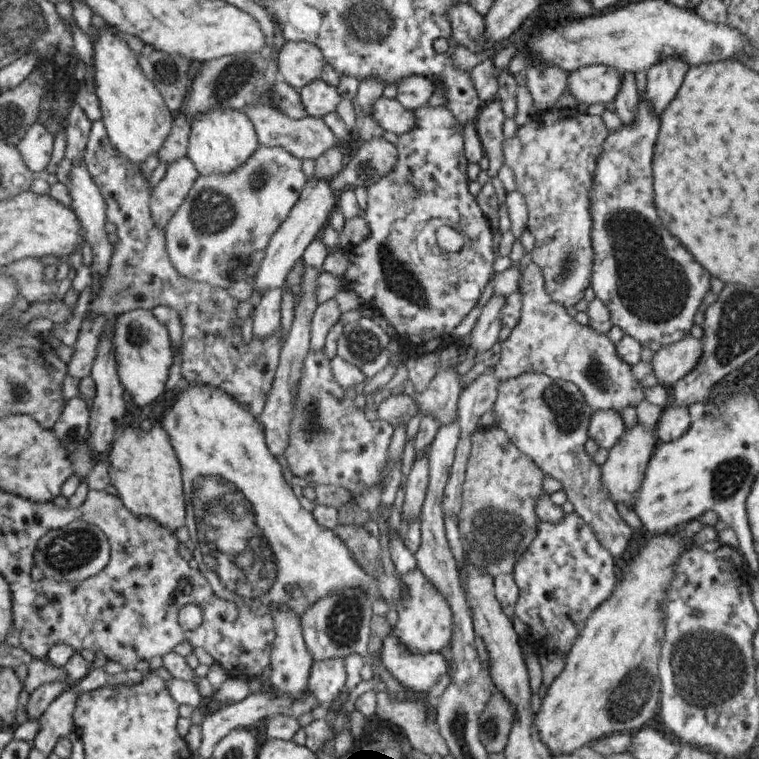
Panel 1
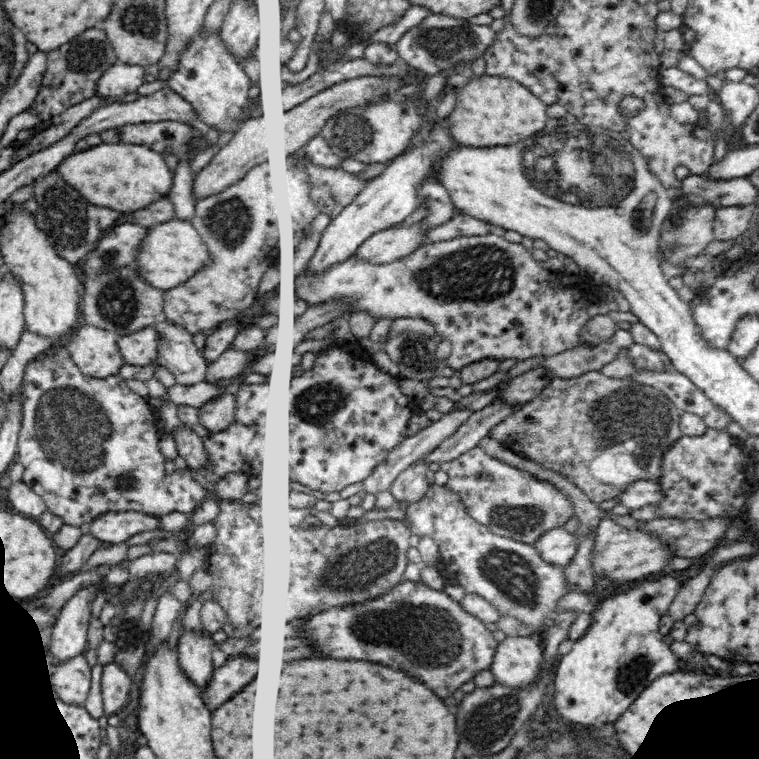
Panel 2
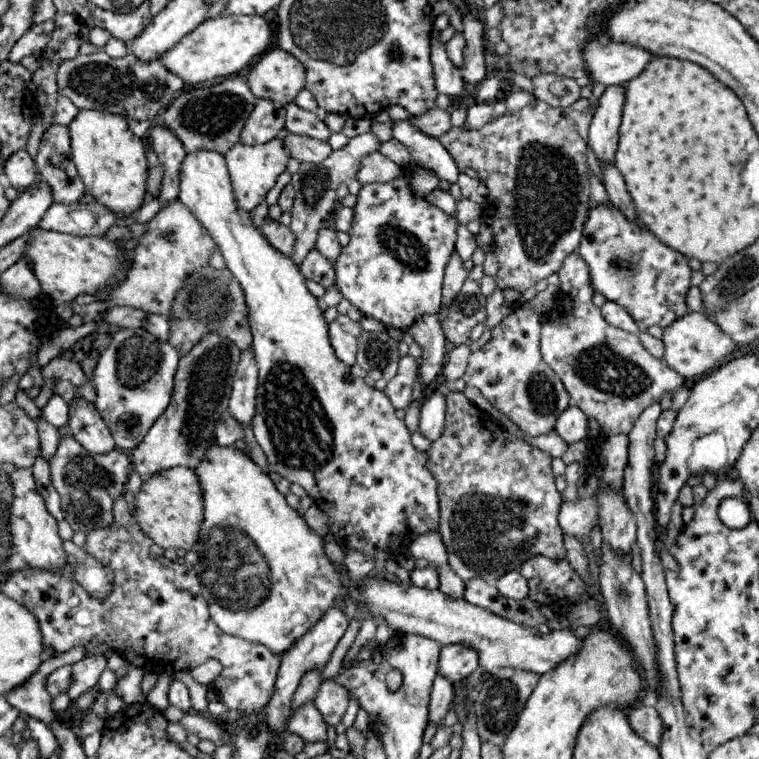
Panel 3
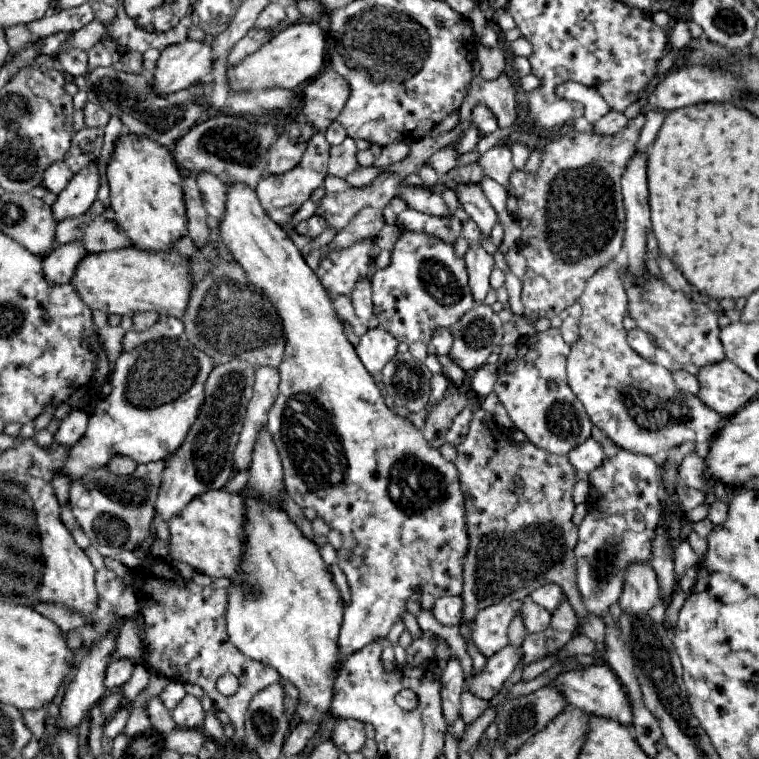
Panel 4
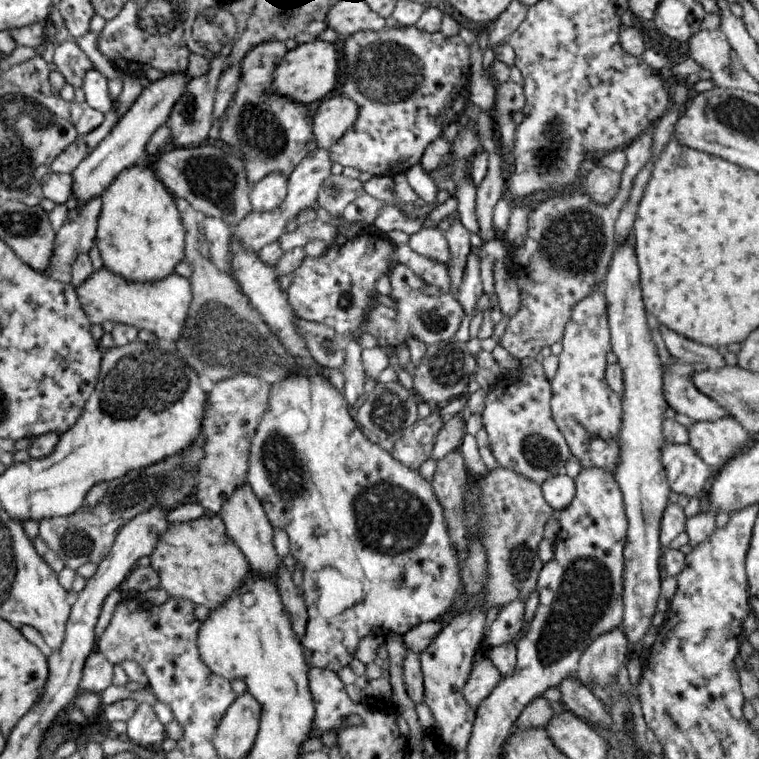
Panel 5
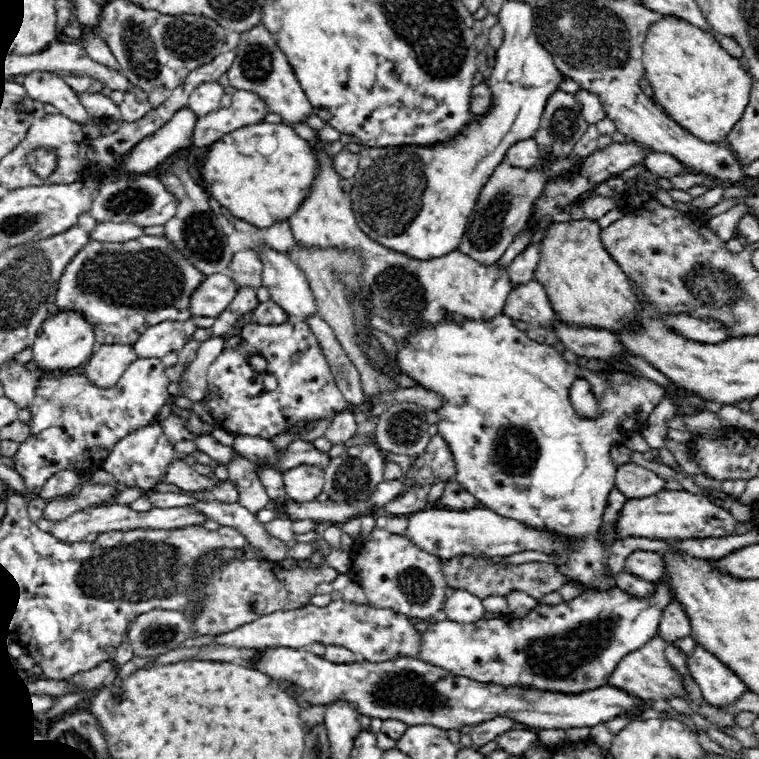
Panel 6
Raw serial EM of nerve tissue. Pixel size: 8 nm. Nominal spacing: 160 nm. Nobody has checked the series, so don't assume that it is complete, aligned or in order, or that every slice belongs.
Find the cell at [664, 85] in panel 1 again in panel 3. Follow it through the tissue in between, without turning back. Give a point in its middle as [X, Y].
[602, 133]

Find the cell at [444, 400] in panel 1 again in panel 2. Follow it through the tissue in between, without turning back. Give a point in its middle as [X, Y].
[411, 449]

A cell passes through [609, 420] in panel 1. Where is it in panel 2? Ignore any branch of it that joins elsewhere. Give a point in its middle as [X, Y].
[557, 546]

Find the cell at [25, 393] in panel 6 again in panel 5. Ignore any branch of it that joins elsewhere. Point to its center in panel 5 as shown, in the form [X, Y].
[352, 14]

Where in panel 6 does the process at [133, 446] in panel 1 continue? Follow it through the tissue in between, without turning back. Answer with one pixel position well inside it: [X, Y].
[587, 286]

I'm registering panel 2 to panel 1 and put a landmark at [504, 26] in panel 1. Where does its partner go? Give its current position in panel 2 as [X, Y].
[117, 556]

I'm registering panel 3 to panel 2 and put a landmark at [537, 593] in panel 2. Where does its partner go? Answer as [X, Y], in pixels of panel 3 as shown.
[622, 386]

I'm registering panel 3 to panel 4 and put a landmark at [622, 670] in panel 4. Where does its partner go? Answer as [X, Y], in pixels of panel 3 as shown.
[607, 638]

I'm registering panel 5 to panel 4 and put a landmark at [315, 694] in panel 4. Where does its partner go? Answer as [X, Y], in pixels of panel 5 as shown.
[279, 717]

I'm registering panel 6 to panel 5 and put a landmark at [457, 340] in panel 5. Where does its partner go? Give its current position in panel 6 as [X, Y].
[322, 497]

